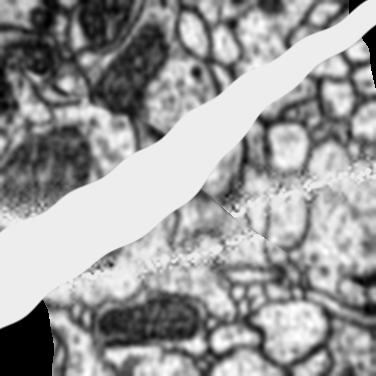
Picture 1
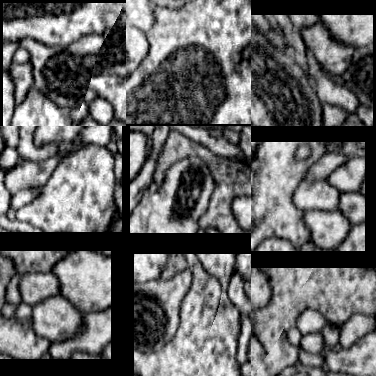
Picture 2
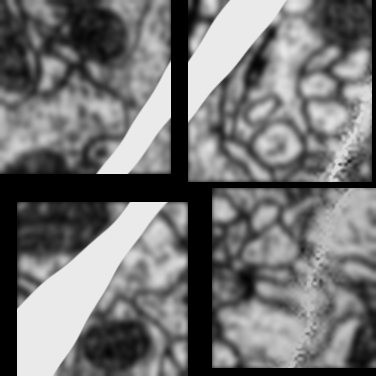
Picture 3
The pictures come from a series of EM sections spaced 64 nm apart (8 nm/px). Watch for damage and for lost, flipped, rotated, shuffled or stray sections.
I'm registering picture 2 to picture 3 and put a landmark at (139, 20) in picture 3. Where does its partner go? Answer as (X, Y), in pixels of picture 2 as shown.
(174, 305)

